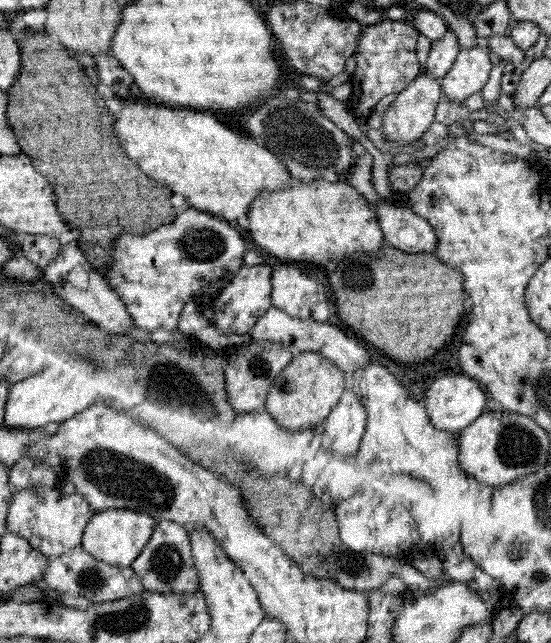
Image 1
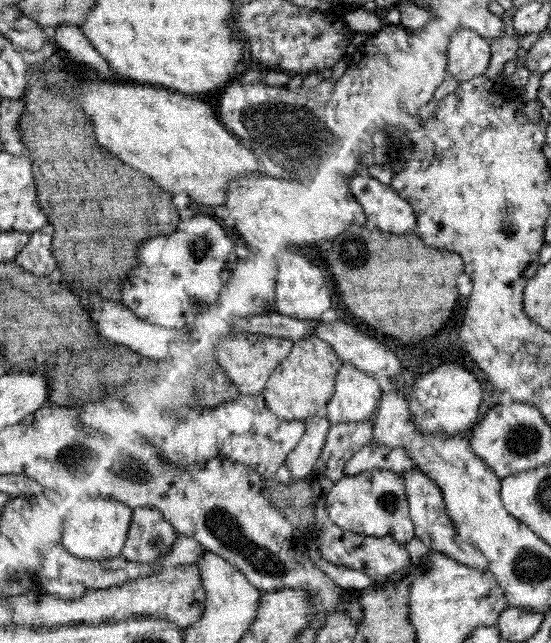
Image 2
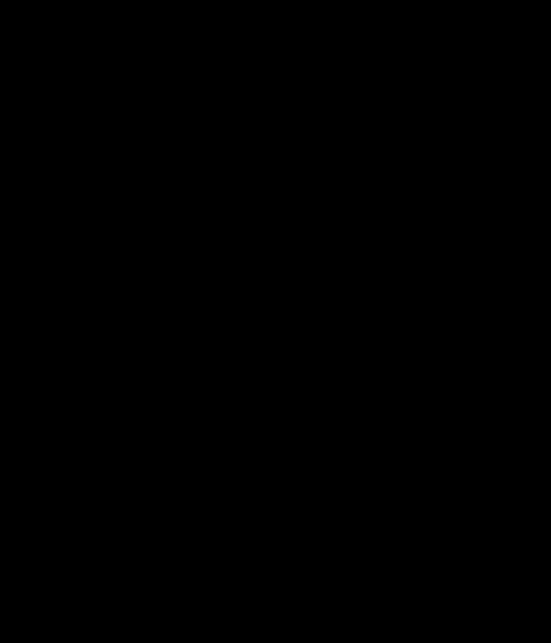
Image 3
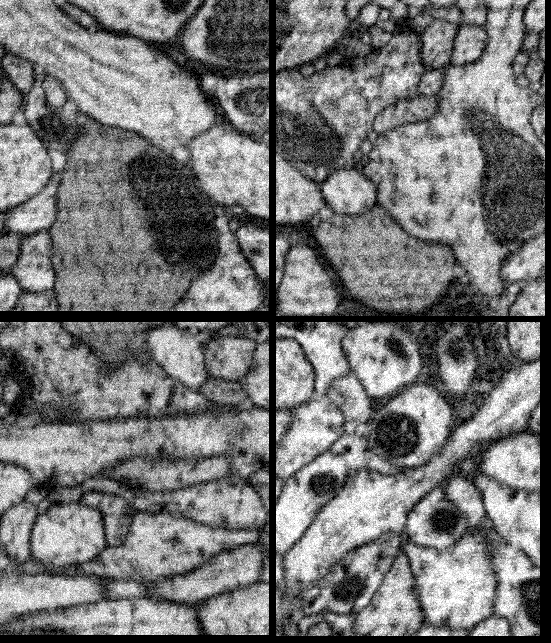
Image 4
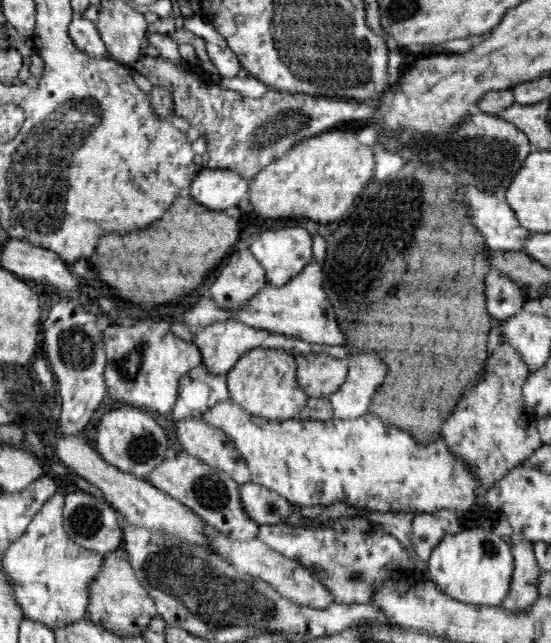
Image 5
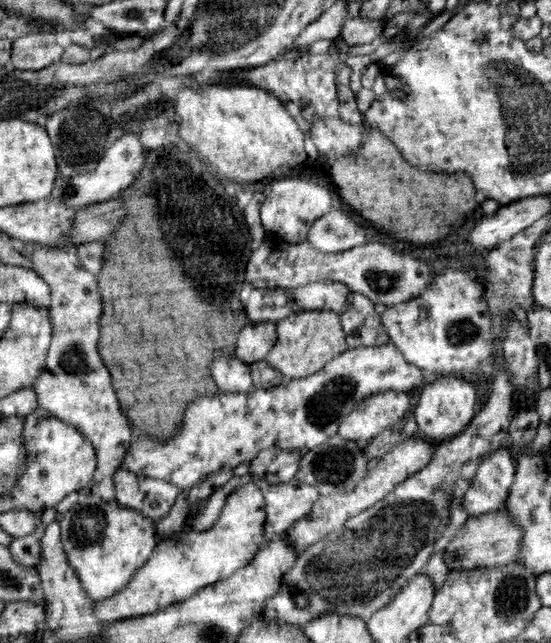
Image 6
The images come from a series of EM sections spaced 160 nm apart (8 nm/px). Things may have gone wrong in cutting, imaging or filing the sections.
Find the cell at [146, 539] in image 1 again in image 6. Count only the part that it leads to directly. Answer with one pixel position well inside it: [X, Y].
[106, 544]

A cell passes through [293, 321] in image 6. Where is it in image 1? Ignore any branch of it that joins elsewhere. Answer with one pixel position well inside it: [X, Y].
[306, 393]

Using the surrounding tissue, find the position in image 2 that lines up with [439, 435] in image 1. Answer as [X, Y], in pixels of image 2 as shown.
[442, 427]

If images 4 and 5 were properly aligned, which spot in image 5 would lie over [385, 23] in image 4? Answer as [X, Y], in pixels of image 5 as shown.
[172, 28]

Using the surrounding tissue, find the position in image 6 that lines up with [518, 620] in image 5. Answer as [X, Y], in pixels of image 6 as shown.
[71, 588]

